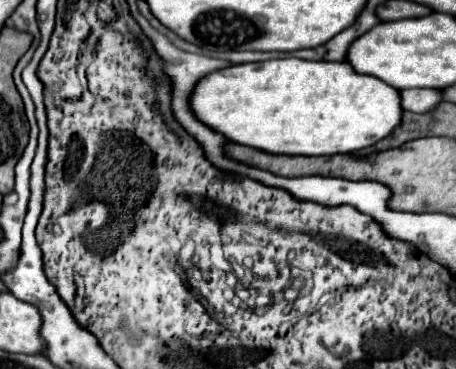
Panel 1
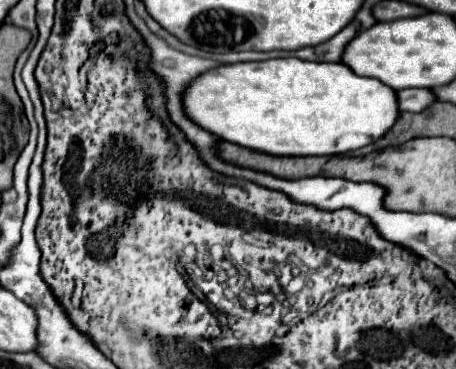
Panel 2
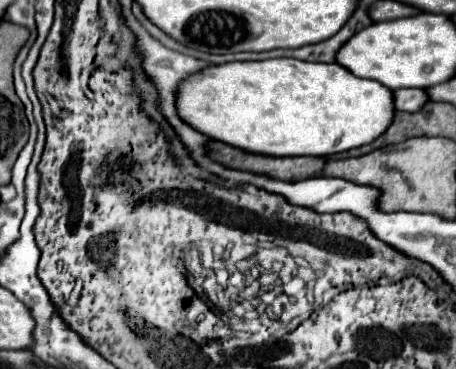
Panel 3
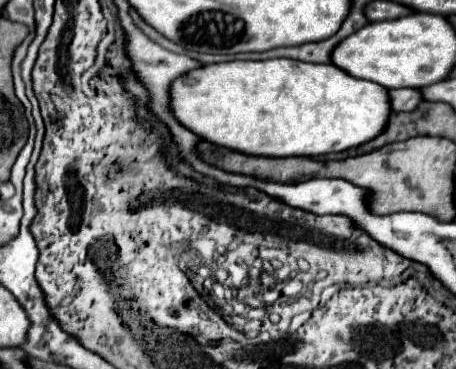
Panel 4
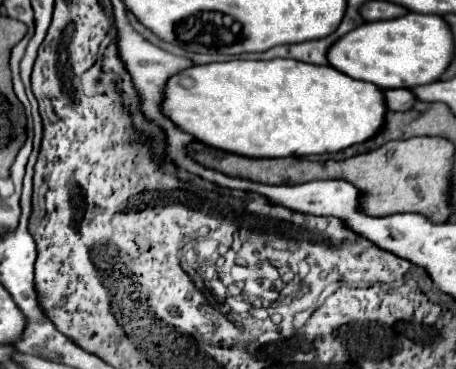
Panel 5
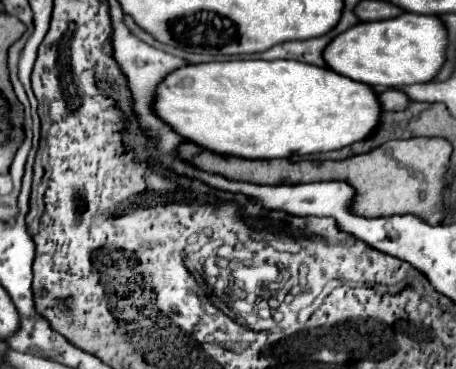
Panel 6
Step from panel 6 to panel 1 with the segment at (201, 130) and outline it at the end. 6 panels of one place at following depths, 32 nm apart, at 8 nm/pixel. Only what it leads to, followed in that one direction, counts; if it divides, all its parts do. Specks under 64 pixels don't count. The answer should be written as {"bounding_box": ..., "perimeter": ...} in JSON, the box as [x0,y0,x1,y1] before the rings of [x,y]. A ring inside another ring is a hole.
{"bounding_box":[190,58,402,154],"perimeter":[[[280,58],[234,64],[196,82],[190,96],[194,116],[236,144],[270,154],[346,154],[388,136],[402,118],[400,92],[378,78],[354,72],[348,62]]]}

